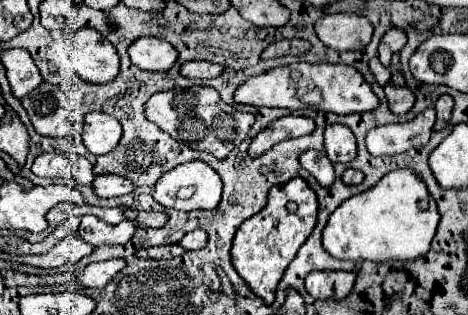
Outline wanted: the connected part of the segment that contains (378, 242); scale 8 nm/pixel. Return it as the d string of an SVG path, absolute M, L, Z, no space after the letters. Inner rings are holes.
M390 171L386 173L372 189L354 195L346 199L330 217L322 233L322 245L334 259L348 259L348 261L376 261L376 263L388 263L388 261L416 261L416 257L424 257L430 249L430 243L436 235L440 215L436 209L434 199L430 197L424 181L414 175L414 171ZM420 199L428 199L430 207L422 211L418 207Z

